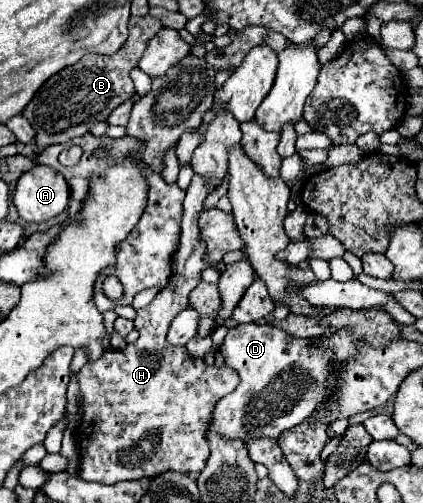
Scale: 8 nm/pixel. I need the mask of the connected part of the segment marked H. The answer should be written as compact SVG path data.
M200 176L192 178L192 184L184 198L184 218L180 232L180 246L176 252L176 272L170 278L170 286L162 290L146 308L138 310L134 320L140 330L140 338L128 344L124 350L116 350L112 354L102 354L102 358L88 362L78 372L78 384L84 398L84 414L78 426L78 442L80 442L80 478L88 482L100 484L116 484L122 480L138 480L144 476L160 474L164 470L186 472L190 476L198 476L208 460L208 440L204 432L204 424L208 424L208 416L212 416L212 408L216 402L230 394L238 386L238 374L228 366L206 366L202 358L192 358L184 346L168 344L166 334L172 318L186 310L188 294L198 286L200 272L208 266L204 262L204 242L198 238L198 216L202 212L204 198L212 192Z

